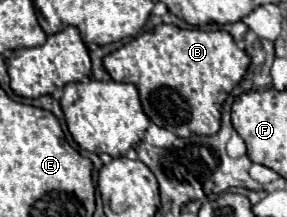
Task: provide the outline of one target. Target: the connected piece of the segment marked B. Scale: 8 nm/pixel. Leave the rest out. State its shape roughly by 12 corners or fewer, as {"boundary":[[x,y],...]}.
{"boundary":[[160,24],[104,58],[176,136],[216,134],[250,56]]}

